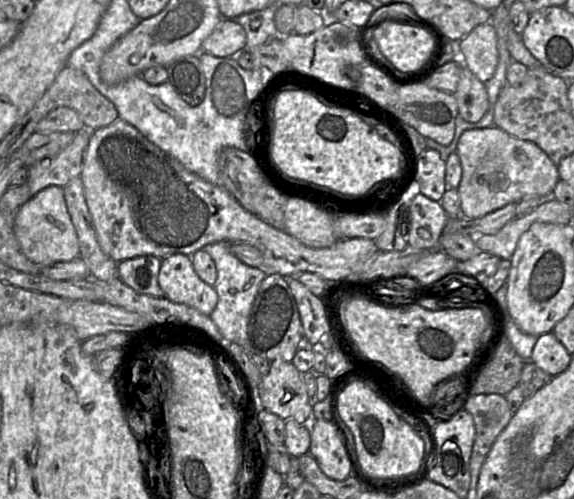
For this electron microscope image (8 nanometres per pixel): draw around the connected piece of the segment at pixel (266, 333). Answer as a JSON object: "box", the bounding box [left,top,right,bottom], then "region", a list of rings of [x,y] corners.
{"box":[248,273,303,362],"region":[[[269,273],[261,282],[254,300],[248,324],[251,353],[261,355],[270,362],[292,362],[303,342],[303,326],[288,279],[277,273]]]}

